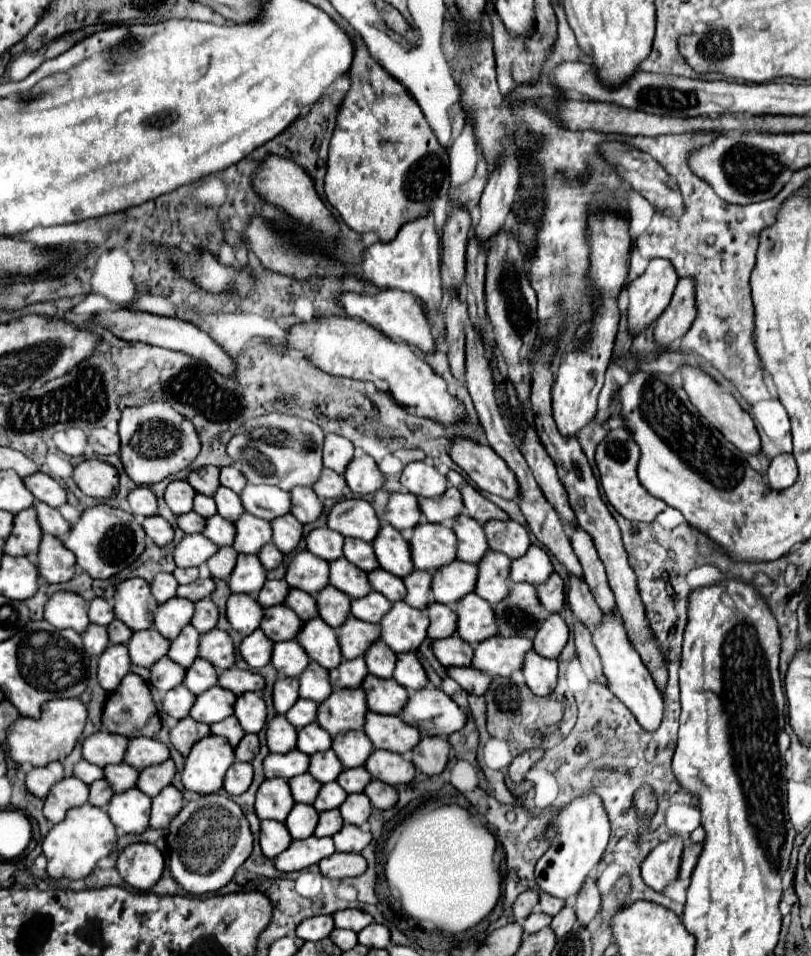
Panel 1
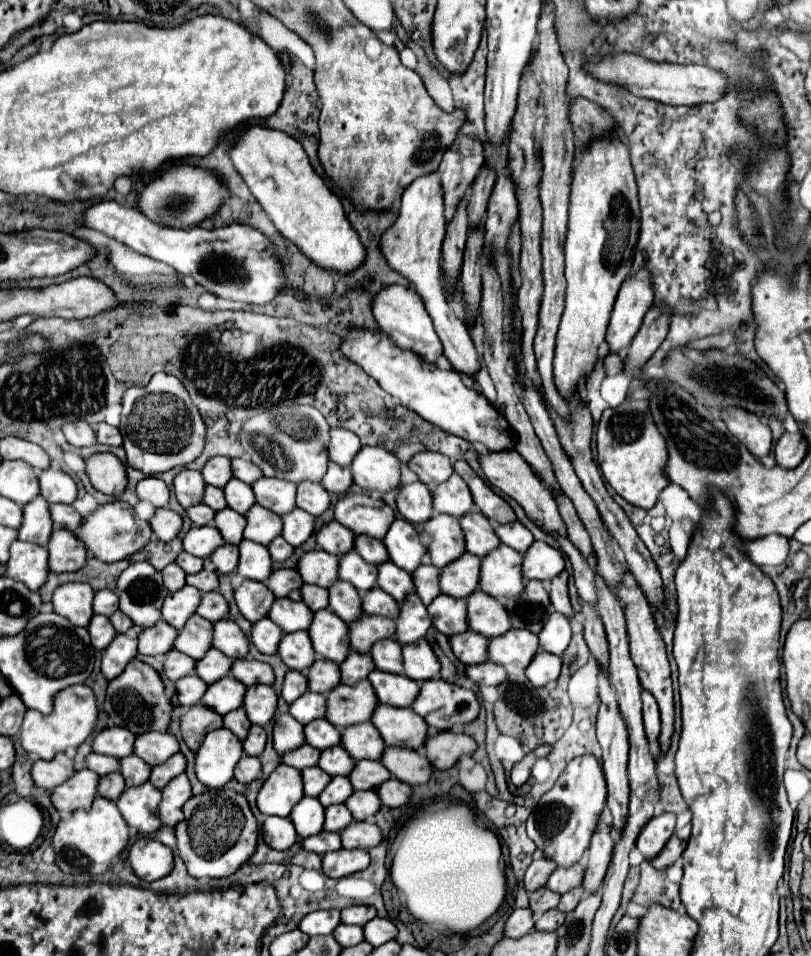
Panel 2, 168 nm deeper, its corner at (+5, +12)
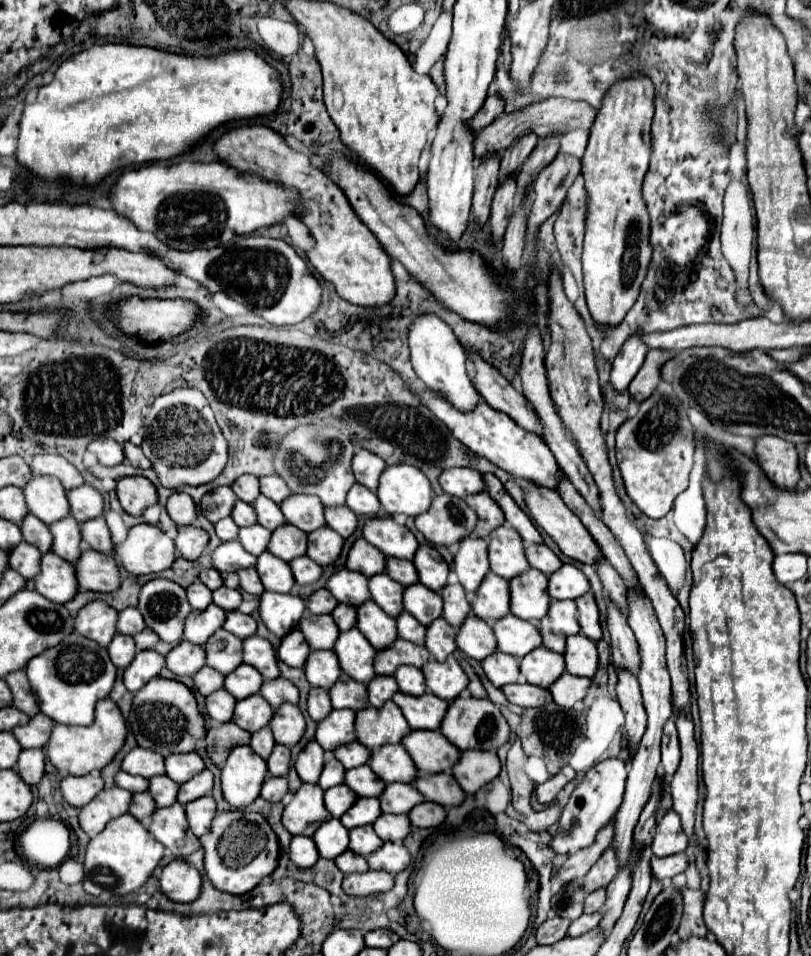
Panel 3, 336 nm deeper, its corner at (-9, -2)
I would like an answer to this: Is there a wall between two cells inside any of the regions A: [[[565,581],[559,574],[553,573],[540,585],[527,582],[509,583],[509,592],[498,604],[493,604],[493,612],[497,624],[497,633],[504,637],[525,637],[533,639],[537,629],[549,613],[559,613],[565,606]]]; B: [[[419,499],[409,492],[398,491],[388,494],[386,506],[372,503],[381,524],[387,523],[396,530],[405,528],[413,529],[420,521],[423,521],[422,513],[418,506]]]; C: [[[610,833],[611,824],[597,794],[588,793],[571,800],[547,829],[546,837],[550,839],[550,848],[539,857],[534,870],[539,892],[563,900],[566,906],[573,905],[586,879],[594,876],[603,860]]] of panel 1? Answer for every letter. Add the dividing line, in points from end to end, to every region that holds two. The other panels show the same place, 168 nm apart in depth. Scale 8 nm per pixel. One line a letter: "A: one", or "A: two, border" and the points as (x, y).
A: two, border (535, 585), (537, 600), (548, 613)
B: one
C: one

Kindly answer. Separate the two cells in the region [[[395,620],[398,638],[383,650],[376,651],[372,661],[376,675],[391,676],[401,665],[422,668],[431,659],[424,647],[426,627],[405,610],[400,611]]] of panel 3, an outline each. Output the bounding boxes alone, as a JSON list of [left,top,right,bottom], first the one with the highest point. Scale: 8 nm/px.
[[396,610,426,645],[372,638,430,676]]

